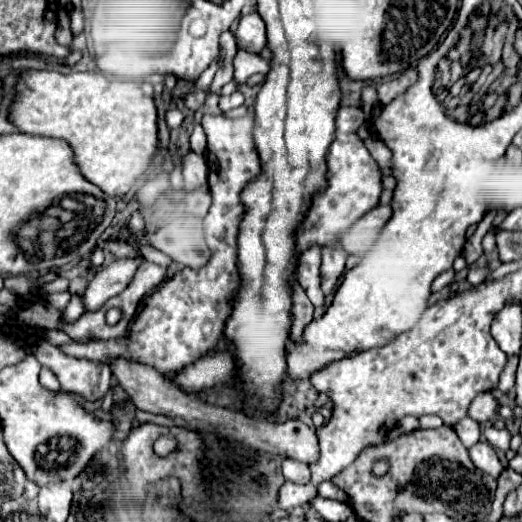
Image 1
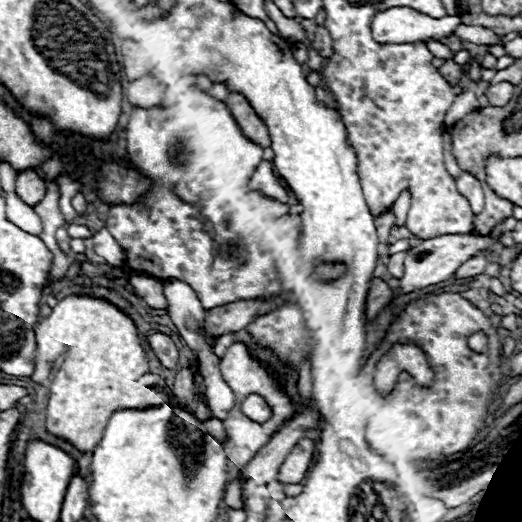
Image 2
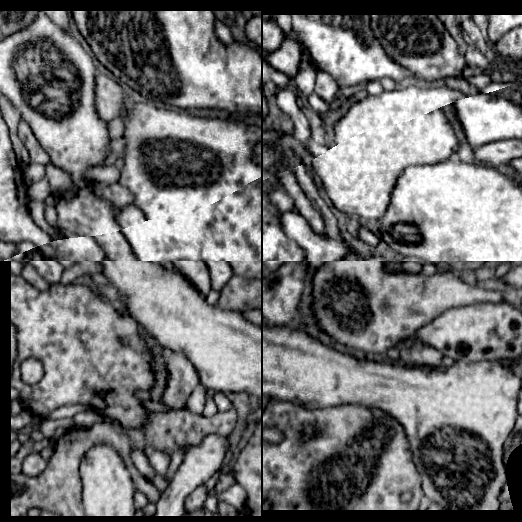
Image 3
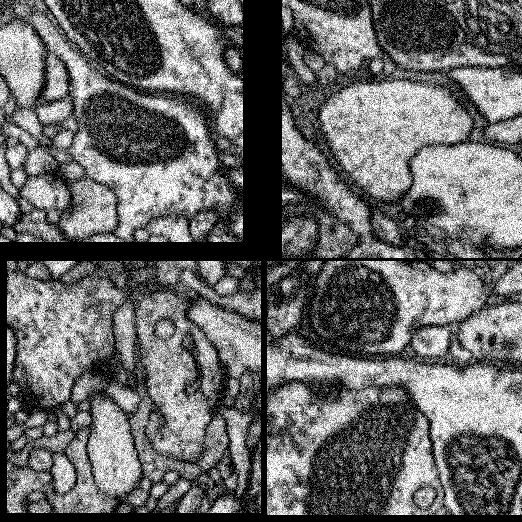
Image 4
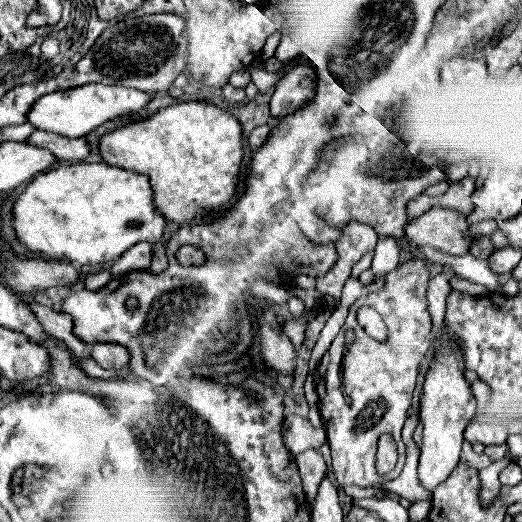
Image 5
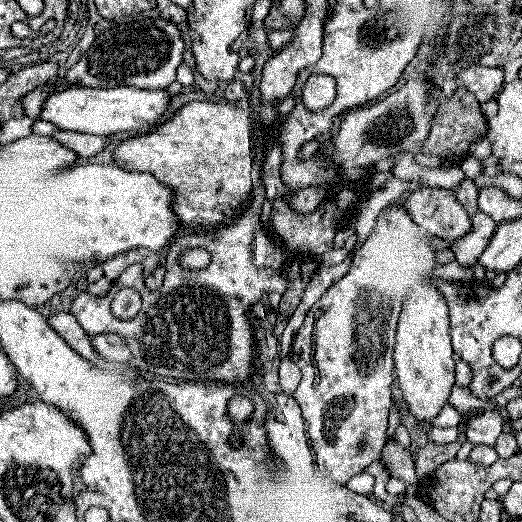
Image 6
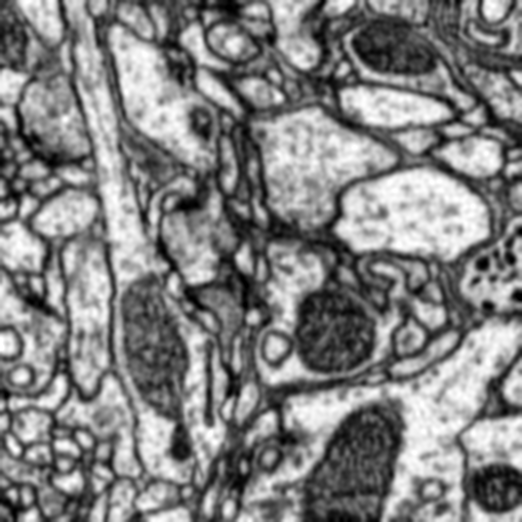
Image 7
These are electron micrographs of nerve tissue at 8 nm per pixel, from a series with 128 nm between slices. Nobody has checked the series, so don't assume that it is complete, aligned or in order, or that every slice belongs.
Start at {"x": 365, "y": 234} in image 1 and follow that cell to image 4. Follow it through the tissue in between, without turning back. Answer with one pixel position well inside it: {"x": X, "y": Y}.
{"x": 93, "y": 210}

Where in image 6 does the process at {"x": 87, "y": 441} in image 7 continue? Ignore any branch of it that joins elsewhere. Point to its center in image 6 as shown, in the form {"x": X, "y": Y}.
{"x": 443, "y": 436}

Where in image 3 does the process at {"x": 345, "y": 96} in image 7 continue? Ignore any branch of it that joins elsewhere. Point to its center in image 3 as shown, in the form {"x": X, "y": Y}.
{"x": 484, "y": 118}

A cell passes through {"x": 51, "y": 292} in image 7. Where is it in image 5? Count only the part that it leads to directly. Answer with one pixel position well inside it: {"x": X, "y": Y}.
{"x": 503, "y": 260}

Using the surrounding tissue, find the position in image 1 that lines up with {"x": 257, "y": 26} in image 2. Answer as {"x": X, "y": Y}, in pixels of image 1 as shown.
{"x": 473, "y": 209}

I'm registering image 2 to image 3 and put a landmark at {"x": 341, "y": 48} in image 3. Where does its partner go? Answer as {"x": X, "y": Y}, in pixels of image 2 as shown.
{"x": 18, "y": 252}

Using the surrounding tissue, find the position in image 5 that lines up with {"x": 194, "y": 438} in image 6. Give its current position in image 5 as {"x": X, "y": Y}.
{"x": 211, "y": 427}

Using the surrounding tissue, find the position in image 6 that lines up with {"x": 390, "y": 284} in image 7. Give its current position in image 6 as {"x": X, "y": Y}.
{"x": 138, "y": 283}

